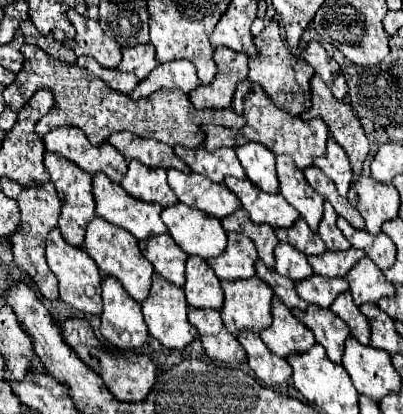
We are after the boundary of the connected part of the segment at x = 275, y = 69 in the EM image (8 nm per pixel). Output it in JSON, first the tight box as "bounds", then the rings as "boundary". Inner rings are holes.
{"bounds":[248,21,314,115],"boundary":[[[270,21],[264,31],[254,37],[254,43],[258,45],[260,55],[250,57],[248,79],[258,83],[276,107],[284,109],[290,115],[304,113],[310,107],[310,77],[314,77],[314,69],[290,53],[280,37],[280,27],[276,21]]]}

